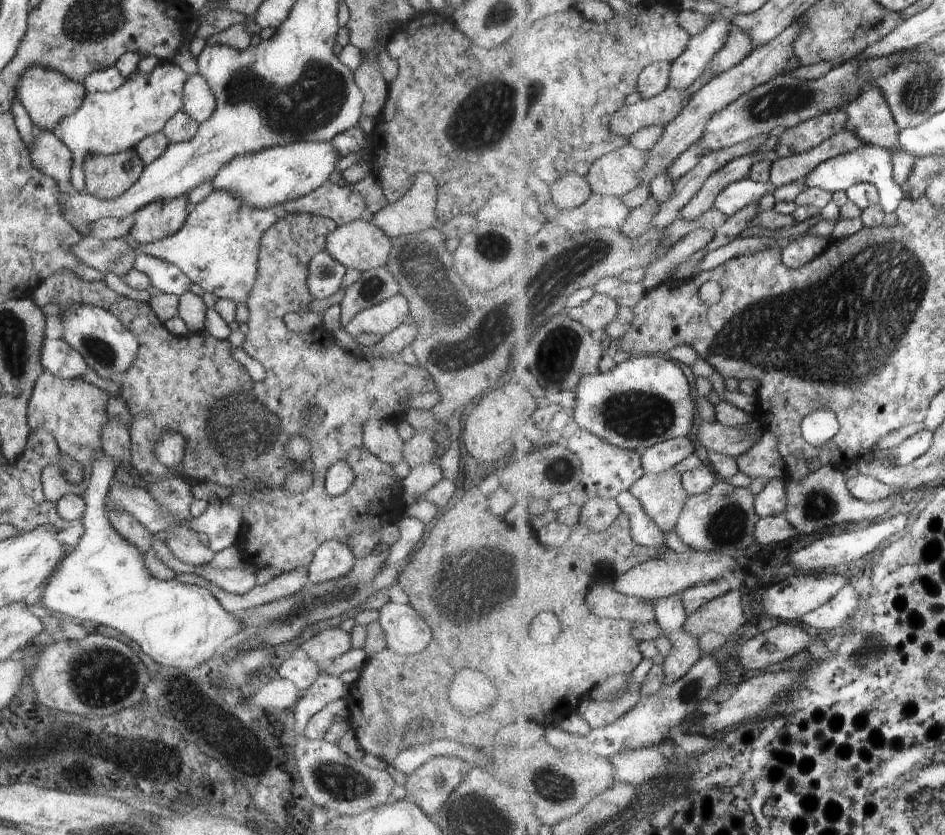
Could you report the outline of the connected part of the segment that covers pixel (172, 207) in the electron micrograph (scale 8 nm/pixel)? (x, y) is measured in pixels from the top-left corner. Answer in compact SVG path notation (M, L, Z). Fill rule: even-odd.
M178 196L174 200L154 200L134 212L134 228L130 230L129 237L138 246L170 238L182 230L189 211L187 196Z

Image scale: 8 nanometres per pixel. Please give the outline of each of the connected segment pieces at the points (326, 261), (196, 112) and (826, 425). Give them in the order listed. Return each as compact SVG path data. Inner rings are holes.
M323 250L318 252L308 264L308 290L316 300L328 298L342 287L345 266L330 258L330 254Z
M200 74L188 75L182 90L182 100L182 111L186 112L190 118L194 118L198 126L204 124L216 110L216 98Z
M820 409L809 414L809 416L805 418L805 422L802 427L802 432L804 433L806 442L810 442L810 444L812 446L816 446L816 448L824 448L824 446L828 447L828 444L834 440L834 435L839 431L836 426L838 420L838 414L836 414L836 412L832 412L832 410Z

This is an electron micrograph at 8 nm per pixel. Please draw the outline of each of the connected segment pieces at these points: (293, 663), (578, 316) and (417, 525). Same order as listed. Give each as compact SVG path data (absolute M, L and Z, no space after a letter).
M296 653L289 654L290 658L284 661L278 669L282 679L289 680L298 687L298 690L306 692L315 682L320 670L310 657Z
M596 293L596 296L586 304L566 312L590 332L596 332L596 330L606 331L606 328L616 320L620 308L620 302L614 296Z
M407 517L398 522L398 530L400 531L400 538L395 542L388 552L386 558L386 566L394 565L396 562L409 558L416 544L420 542L424 532L424 523L414 517Z

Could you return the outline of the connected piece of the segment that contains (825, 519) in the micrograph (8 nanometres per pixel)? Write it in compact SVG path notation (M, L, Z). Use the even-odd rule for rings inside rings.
M834 464L824 465L817 472L810 474L808 478L804 478L802 482L788 477L786 484L788 484L786 492L788 492L789 505L785 515L792 526L802 534L814 534L825 528L838 529L840 524L846 522L856 524L864 520L878 520L890 508L894 508L894 496L878 502L868 502L856 498L848 486L844 472Z

